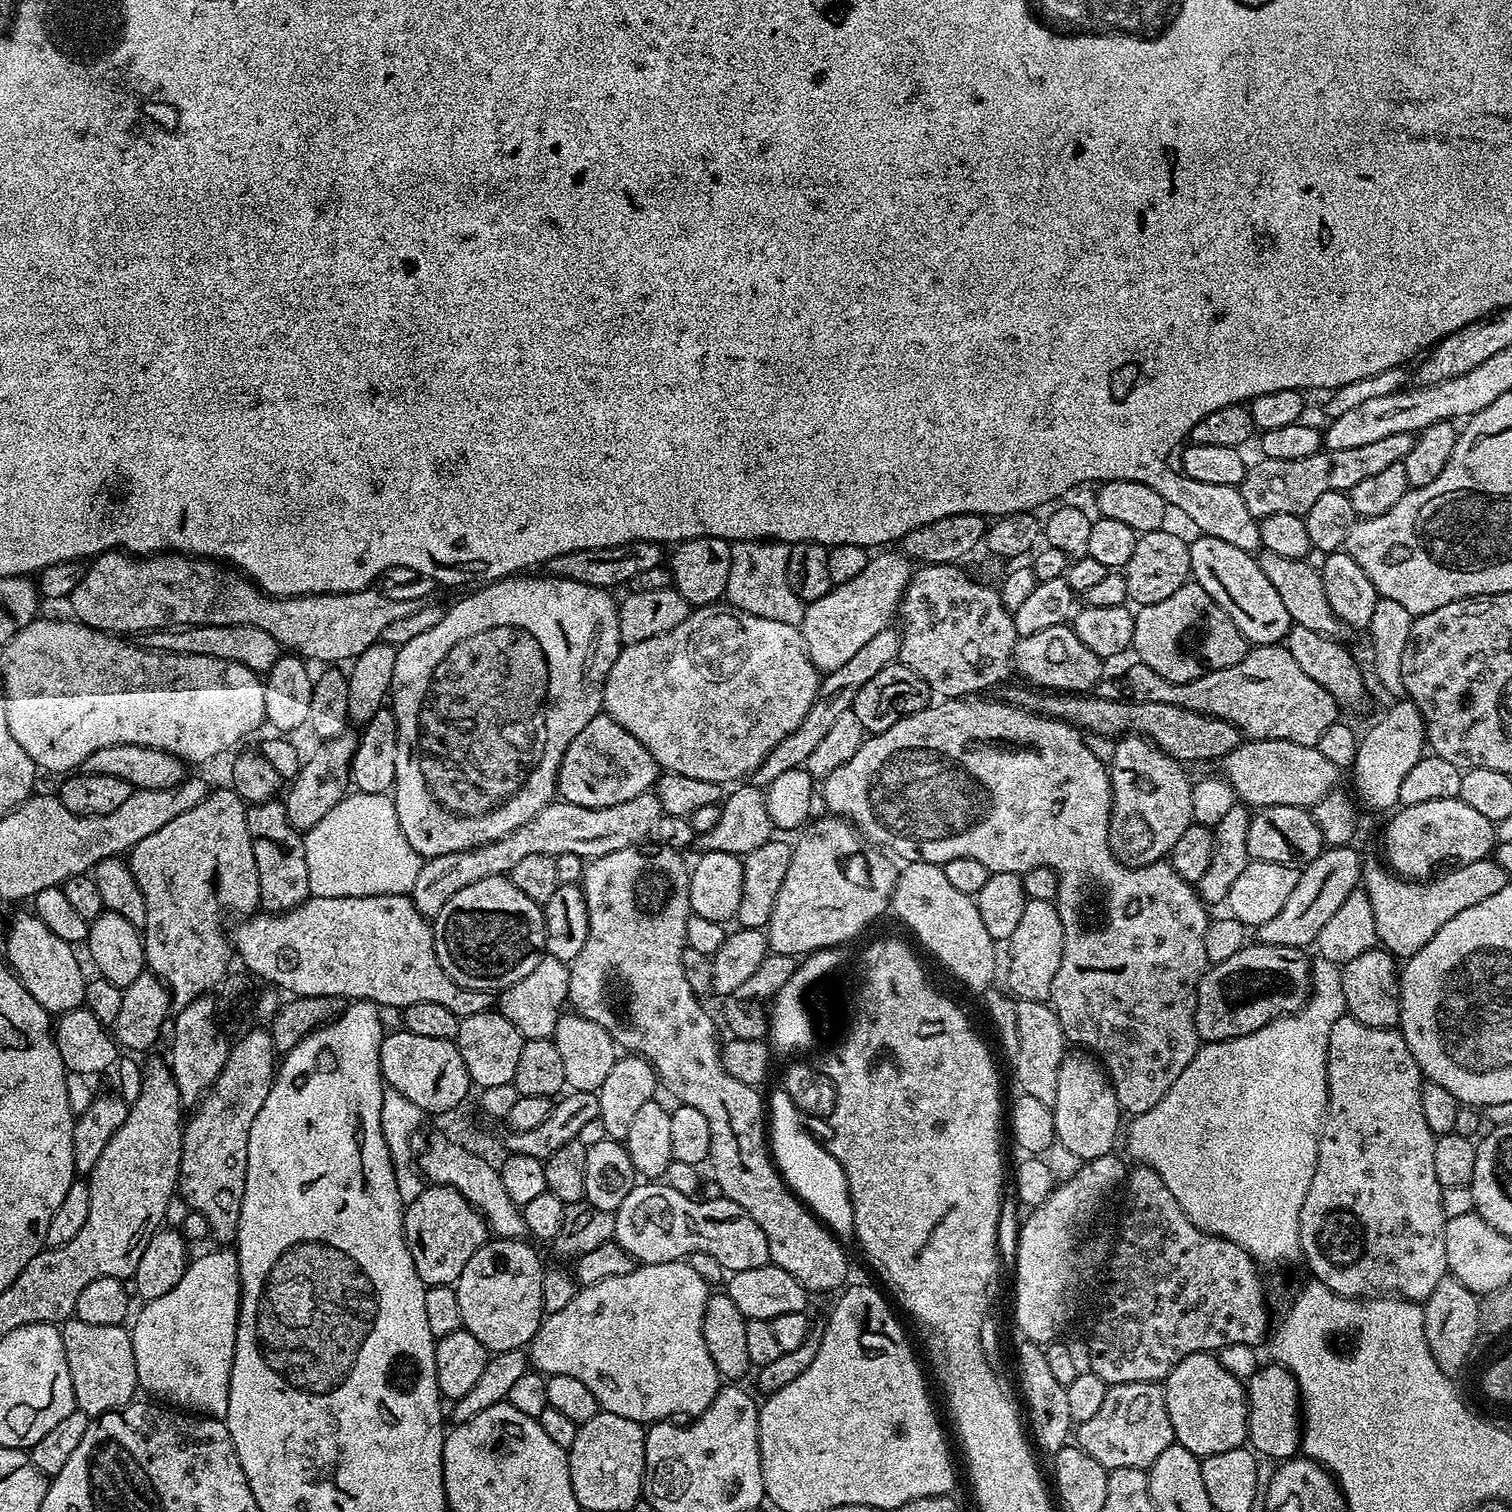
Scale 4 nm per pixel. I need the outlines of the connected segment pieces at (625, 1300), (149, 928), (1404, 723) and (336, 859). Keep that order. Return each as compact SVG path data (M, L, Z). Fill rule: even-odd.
M684 1260L665 1264L640 1264L633 1267L630 1274L622 1274L618 1278L606 1278L602 1282L581 1287L576 1296L570 1298L569 1305L562 1310L545 1315L530 1345L531 1367L545 1377L570 1374L570 1378L579 1378L594 1393L594 1398L598 1398L603 1411L610 1414L622 1414L622 1418L630 1418L645 1426L664 1422L669 1418L695 1418L708 1409L710 1402L714 1402L714 1398L722 1387L720 1371L714 1366L714 1358L710 1358L710 1350L706 1350L706 1338L702 1334L702 1322L706 1314L706 1302L709 1295L710 1285L702 1278L702 1274L697 1274Z
M230 786L209 791L198 806L178 814L174 822L166 822L162 830L142 838L132 847L126 863L146 902L146 922L142 926L144 963L152 975L164 981L170 993L170 1004L179 1010L200 996L211 993L229 975L228 963L234 960L229 933L224 932L227 912L252 914L260 903L258 866L254 862L254 846L246 826L246 801Z
M1407 698L1399 699L1359 739L1355 762L1350 774L1354 776L1357 799L1374 810L1386 810L1399 803L1401 784L1415 762L1424 755L1426 737L1421 712Z
M353 791L326 814L321 822L307 829L306 846L307 873L310 894L316 897L368 897L382 894L409 895L418 878L423 859L406 840L396 813L396 801L385 793Z

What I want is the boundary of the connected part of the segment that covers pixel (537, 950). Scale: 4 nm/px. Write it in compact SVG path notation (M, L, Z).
M507 875L482 878L466 886L466 890L458 890L434 918L434 950L442 970L458 986L479 992L499 994L514 982L522 982L545 956L547 942L543 907L528 898Z

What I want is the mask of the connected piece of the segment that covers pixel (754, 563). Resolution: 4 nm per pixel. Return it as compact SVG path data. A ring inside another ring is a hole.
M778 540L735 541L730 558L727 603L758 618L770 618L774 622L800 626L806 604L798 598L798 594L794 594L794 590L790 590L790 582L786 578L788 550L789 545Z

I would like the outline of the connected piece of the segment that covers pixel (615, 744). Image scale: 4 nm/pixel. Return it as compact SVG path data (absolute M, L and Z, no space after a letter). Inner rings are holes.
M601 714L590 718L582 726L578 738L566 746L566 754L560 763L560 773L556 779L558 792L574 806L618 806L618 802L630 802L638 794L649 791L655 785L662 769L656 759L642 746L630 730L618 726L614 718Z

